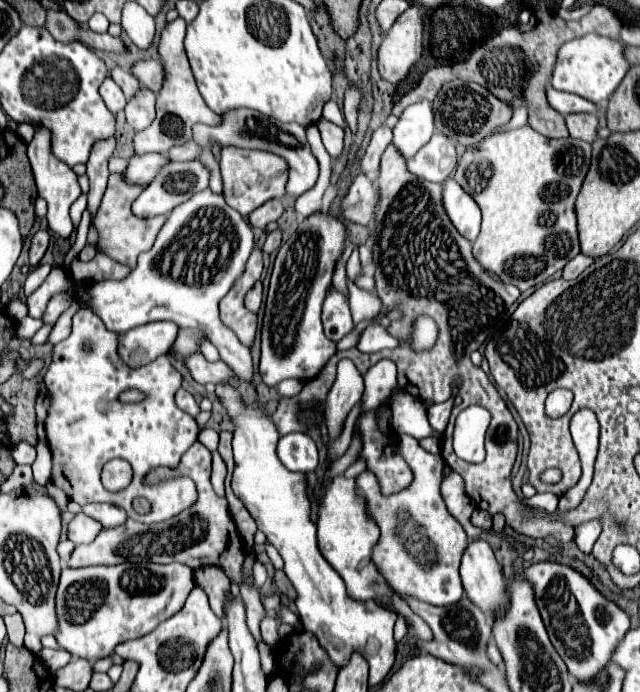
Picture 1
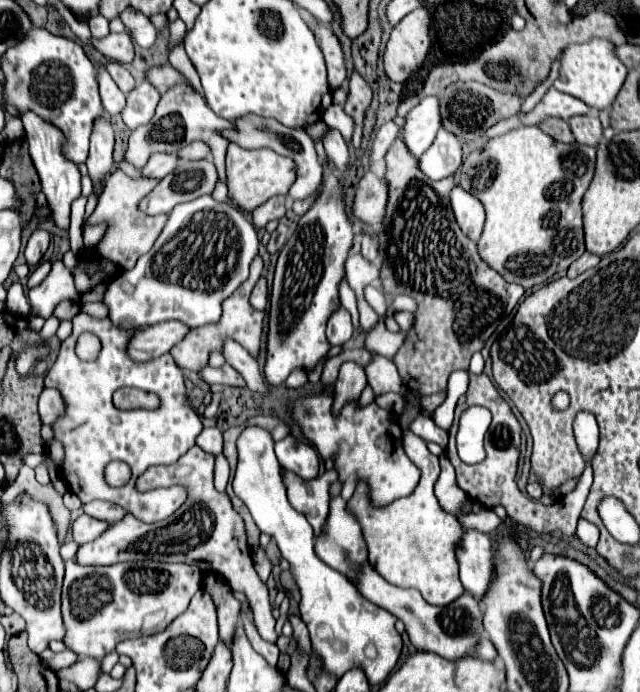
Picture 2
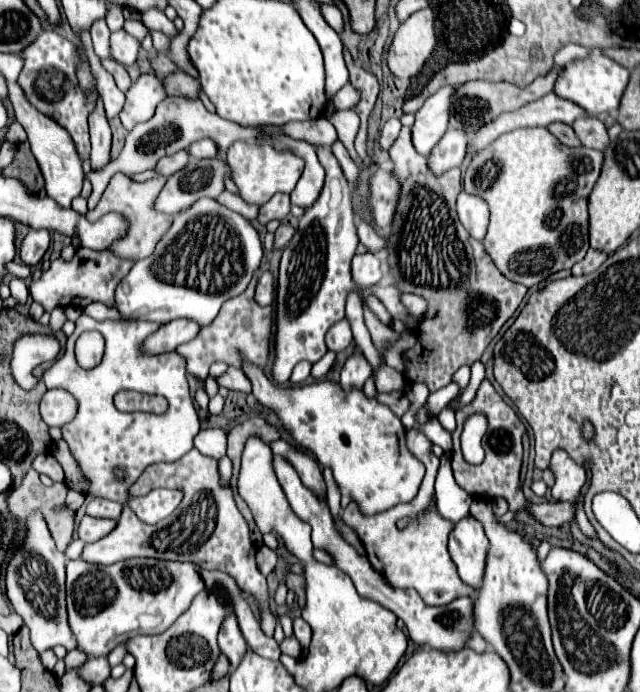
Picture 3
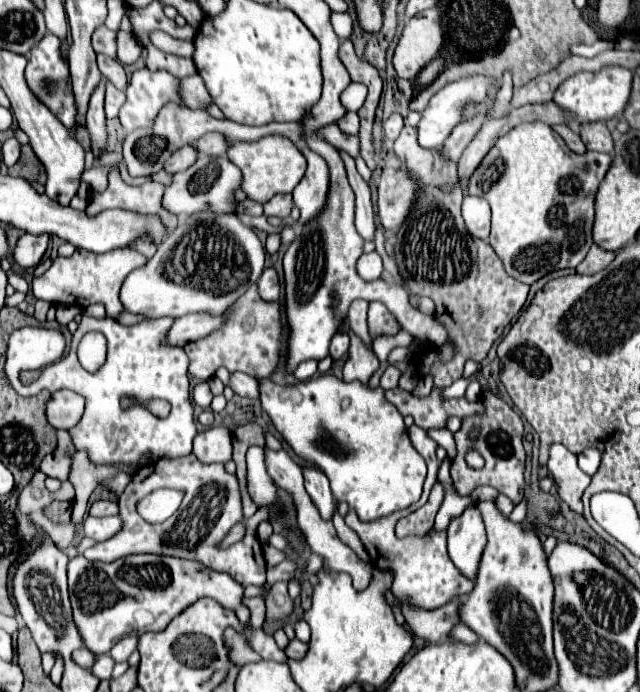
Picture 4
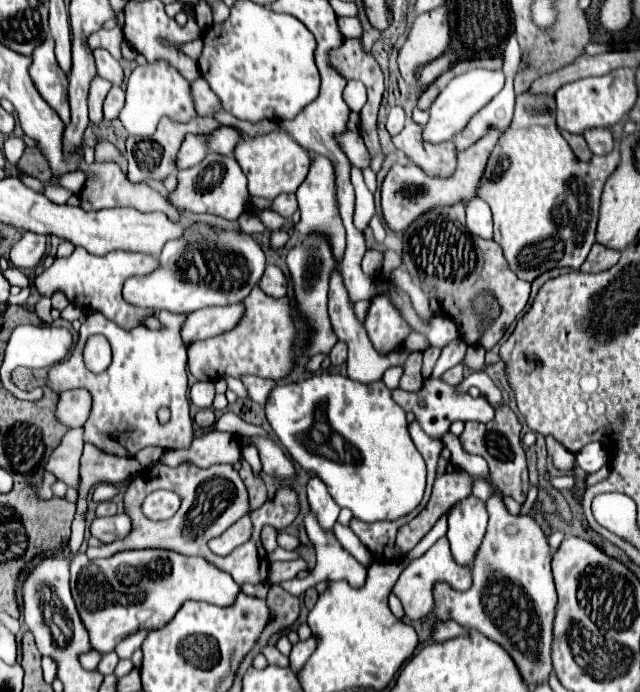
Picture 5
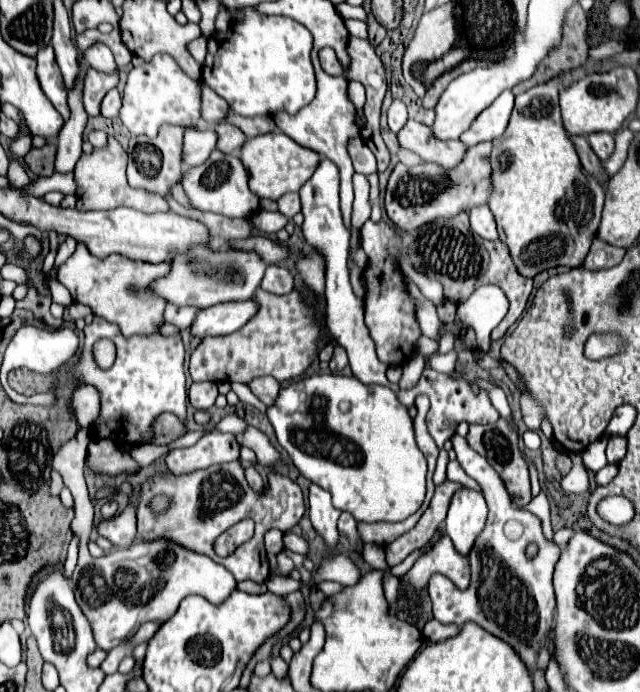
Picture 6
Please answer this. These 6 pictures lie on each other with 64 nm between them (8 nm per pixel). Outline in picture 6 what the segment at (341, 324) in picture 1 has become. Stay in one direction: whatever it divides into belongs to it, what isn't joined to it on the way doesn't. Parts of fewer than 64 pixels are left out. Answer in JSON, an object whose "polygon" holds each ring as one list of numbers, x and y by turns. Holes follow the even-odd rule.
{"polygon":[[336,344,334,354,332,354,332,358,330,358,330,370,332,370,332,372,338,372,338,370,342,370,346,364,348,364,346,352,344,352,344,348,342,348,342,346,338,346,338,344]]}

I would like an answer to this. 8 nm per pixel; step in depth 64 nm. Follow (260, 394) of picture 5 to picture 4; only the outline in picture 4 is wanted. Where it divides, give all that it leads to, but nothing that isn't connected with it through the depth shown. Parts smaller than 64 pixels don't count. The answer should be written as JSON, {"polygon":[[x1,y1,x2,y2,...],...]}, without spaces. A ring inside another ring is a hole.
{"polygon":[[232,372,230,374,230,384,228,384,238,396,244,398,258,398,258,380,250,374,244,372]]}

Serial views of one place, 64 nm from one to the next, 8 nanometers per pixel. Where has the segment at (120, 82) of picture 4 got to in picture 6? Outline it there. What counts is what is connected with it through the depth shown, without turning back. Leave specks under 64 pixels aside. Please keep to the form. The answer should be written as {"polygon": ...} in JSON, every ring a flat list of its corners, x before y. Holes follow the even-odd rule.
{"polygon":[[94,44,92,48,88,48,88,50,84,52,84,56,88,56,88,64,90,64,94,70,98,70,98,72,112,74,112,72,118,70,110,48,104,46,104,44]]}

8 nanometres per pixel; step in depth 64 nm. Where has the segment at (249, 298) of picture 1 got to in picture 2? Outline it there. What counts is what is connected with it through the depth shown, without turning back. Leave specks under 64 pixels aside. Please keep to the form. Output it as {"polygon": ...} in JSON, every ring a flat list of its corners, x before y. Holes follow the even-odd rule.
{"polygon":[[260,278,250,294,250,306,256,310,264,310,268,304,268,288,266,288,266,278]]}

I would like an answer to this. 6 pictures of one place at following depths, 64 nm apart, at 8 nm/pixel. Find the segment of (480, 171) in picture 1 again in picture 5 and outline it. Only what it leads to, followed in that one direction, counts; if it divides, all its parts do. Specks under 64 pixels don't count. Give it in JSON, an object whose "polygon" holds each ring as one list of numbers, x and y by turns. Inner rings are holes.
{"polygon":[[520,94,514,120,494,146,476,190,478,198,490,202,494,216,494,242,502,248,510,270,526,282,532,282,552,268,580,268,594,244,602,186,620,162,618,146,610,154,590,158,588,162,576,160,568,142,556,128,554,112,554,98]]}

